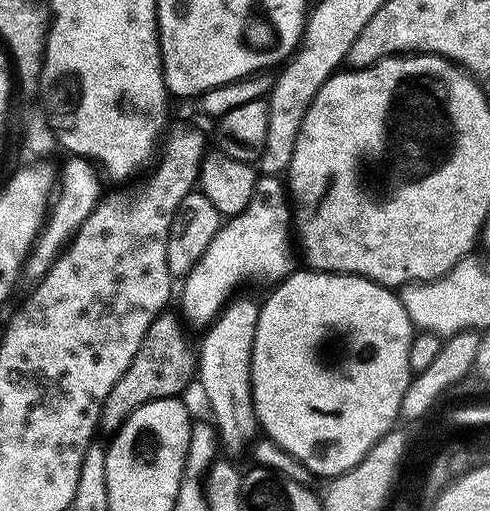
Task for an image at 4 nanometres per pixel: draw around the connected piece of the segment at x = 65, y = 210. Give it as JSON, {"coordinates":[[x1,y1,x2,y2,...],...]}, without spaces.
{"coordinates":[[70,157,68,161,65,168,63,166,60,169,59,189,56,191,55,201,52,203,45,228,37,237,37,242,33,245,33,252,29,255,28,262,25,263,24,277,30,278,30,283,33,284,42,282,47,276,47,272,51,272,51,268,57,263,58,258,68,250,69,244,79,232,79,228,83,228,83,224,103,200,103,193,101,194,103,178,98,167,88,158]]}

